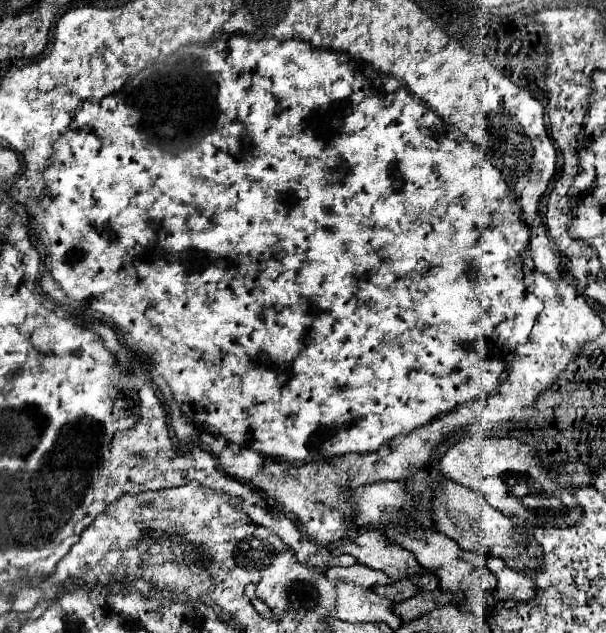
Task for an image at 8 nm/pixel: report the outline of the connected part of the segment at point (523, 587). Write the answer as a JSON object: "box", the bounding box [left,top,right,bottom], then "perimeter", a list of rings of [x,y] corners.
{"box":[489,558,535,602],"perimeter":[[[489,558],[489,568],[495,572],[501,584],[501,600],[519,600],[519,602],[529,602],[535,598],[535,582],[529,578],[523,578],[509,568],[499,568],[497,558]]]}

